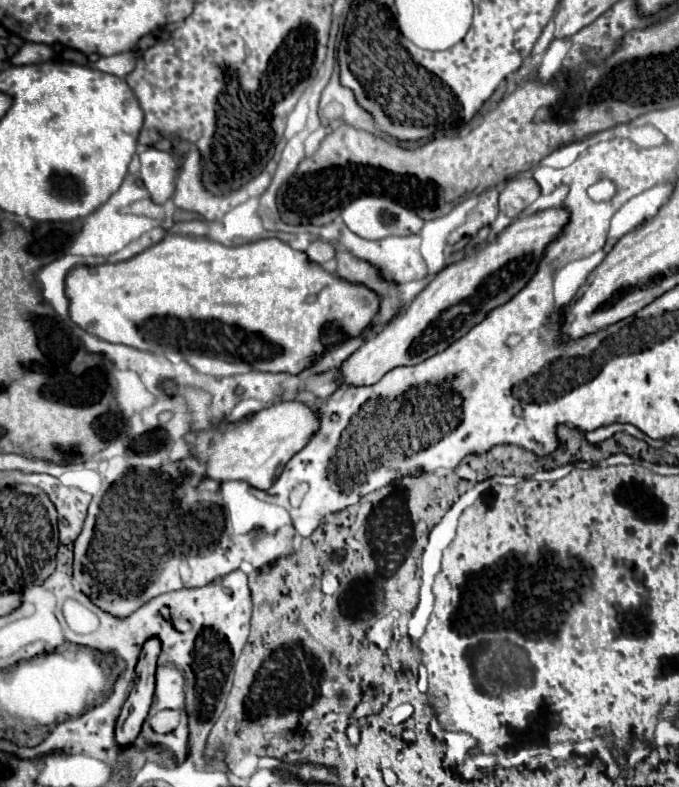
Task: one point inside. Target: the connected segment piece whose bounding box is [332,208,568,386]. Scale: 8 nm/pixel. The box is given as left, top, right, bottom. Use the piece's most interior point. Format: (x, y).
(458, 298)

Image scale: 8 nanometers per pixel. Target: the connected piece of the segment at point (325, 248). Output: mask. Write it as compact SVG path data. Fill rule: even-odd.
M314 240L304 252L308 254L308 260L316 262L316 264L324 264L334 258L334 246L328 242L322 242L322 240Z

